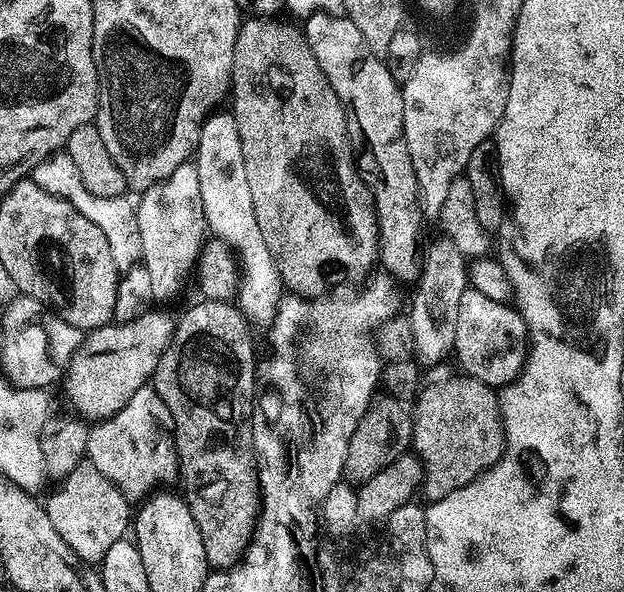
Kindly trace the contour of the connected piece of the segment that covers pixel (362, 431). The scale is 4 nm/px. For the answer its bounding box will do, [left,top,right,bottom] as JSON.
[341,396,413,484]

